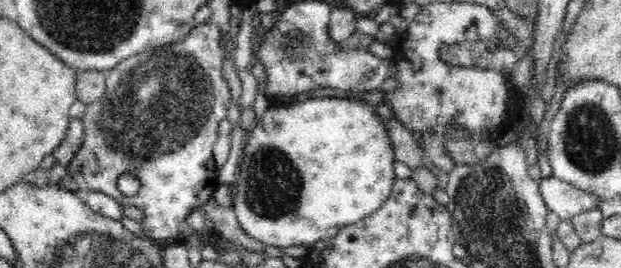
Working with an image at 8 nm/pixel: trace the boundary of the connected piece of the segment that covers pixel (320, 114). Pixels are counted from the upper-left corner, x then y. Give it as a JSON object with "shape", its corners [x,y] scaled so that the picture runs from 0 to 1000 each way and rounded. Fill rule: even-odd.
{"shape":[[[509,362],[464,396],[440,388],[430,407],[415,463],[403,481],[395,515],[393,567],[386,582],[383,612],[386,664],[380,672],[382,720],[374,743],[383,832],[399,881],[422,910],[454,929],[475,918],[499,925],[502,910],[528,888],[548,851],[580,828],[615,772],[615,757],[626,735],[638,668],[634,653],[636,575],[622,474],[617,466],[612,429],[605,422],[604,399],[588,373],[573,373],[572,366]]]}

